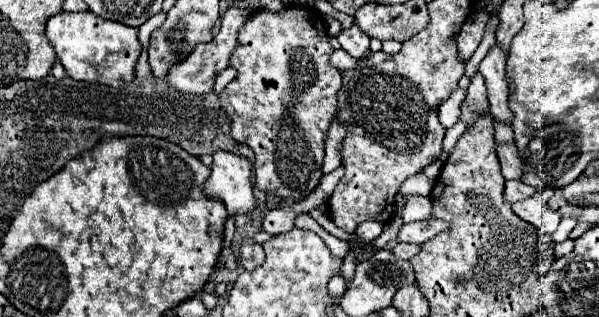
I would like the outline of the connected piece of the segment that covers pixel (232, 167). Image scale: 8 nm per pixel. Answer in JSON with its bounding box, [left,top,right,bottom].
[204,149,256,215]

